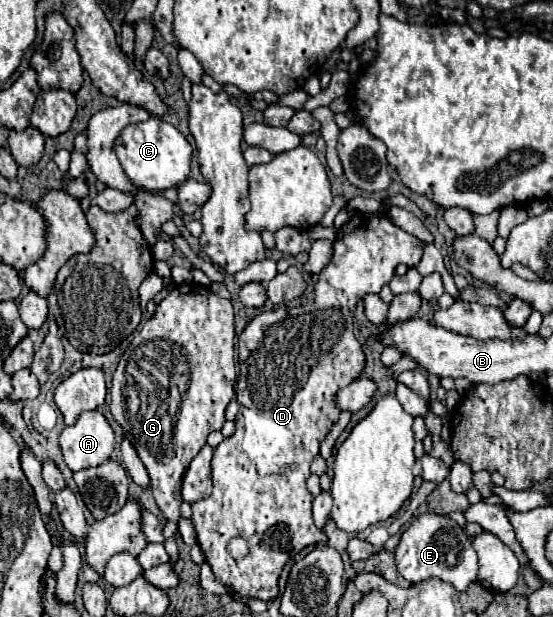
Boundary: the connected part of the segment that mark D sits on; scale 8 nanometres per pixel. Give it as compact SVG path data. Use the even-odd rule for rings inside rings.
M356 211L336 235L334 255L314 285L314 303L288 315L286 319L280 319L280 309L264 311L242 331L238 339L240 377L236 385L236 431L214 449L212 495L204 501L192 503L192 525L196 529L196 539L208 565L212 567L212 573L216 575L216 581L230 585L244 597L270 601L278 595L278 577L290 557L308 545L326 543L324 531L312 521L314 497L306 489L306 479L310 477L310 463L314 455L318 455L320 443L342 413L342 409L334 403L336 393L358 379L366 365L364 349L354 337L354 309L364 295L380 293L380 287L390 283L396 265L404 263L408 267L416 267L420 257L420 239L396 227L386 213L366 215ZM232 537L244 537L250 545L250 553L240 561L232 559L226 549L226 543Z

